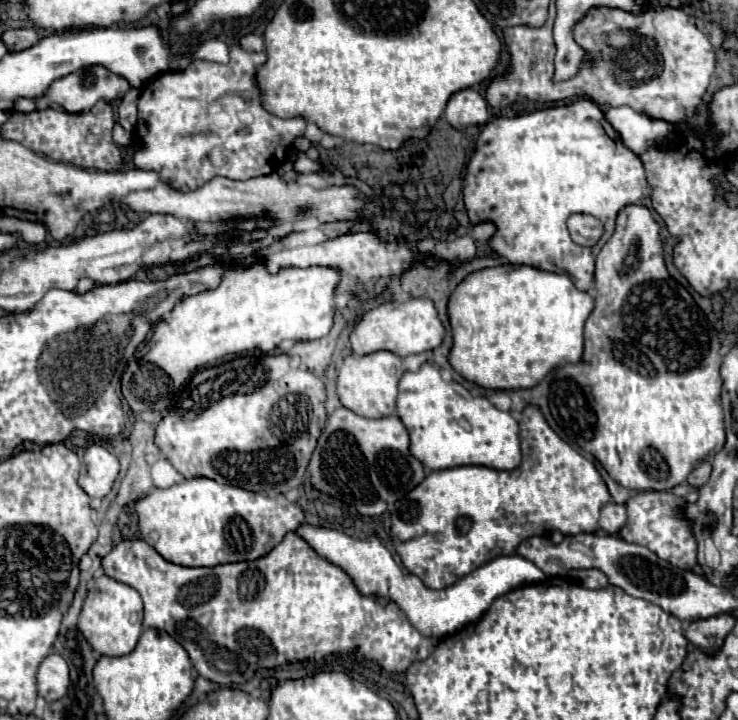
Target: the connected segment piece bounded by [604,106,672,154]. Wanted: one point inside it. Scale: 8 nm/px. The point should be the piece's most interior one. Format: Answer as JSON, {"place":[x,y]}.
{"place":[636,130]}

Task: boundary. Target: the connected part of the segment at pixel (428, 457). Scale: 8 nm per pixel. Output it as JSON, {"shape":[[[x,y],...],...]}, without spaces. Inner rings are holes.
{"shape":[[[422,364],[418,372],[406,372],[398,386],[398,416],[410,432],[410,450],[430,470],[454,466],[488,466],[514,470],[520,466],[518,422],[486,398],[470,396],[458,382],[444,382],[438,368]]]}

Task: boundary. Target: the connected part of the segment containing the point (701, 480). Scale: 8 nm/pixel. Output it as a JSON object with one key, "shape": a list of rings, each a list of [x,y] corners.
{"shape":[[[700,462],[692,472],[690,472],[690,476],[688,476],[688,484],[692,484],[692,486],[704,486],[706,482],[708,482],[708,478],[710,478],[710,472],[712,472],[712,466],[710,466],[710,462]]]}

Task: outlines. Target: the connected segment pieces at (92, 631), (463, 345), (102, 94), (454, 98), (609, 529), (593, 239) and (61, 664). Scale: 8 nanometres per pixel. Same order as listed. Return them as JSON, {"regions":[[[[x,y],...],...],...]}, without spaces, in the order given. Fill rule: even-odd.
{"regions":[[[[100,576],[94,582],[94,588],[88,592],[80,620],[78,630],[88,638],[88,644],[104,656],[126,656],[134,650],[140,634],[142,634],[142,600],[140,594],[108,576]]],[[[494,266],[494,268],[484,268],[478,272],[468,274],[452,292],[450,300],[448,300],[448,318],[450,318],[450,326],[452,326],[452,350],[448,354],[448,362],[452,364],[452,368],[464,376],[466,380],[488,388],[488,390],[516,390],[516,388],[534,388],[554,366],[558,364],[566,364],[566,362],[578,362],[582,356],[582,348],[584,348],[584,322],[588,318],[588,314],[594,308],[594,298],[586,292],[576,290],[576,286],[572,286],[572,280],[566,274],[552,274],[552,272],[544,272],[532,266]]],[[[90,66],[86,70],[78,70],[78,72],[72,72],[72,74],[64,76],[64,78],[54,80],[50,84],[48,92],[38,100],[38,108],[40,110],[46,110],[46,108],[62,108],[66,112],[88,112],[100,98],[116,100],[126,90],[128,90],[128,82],[124,82],[122,78],[116,78],[104,66]]],[[[464,88],[450,96],[444,116],[454,128],[464,128],[468,124],[484,124],[488,120],[486,106],[486,100],[474,88]]],[[[608,502],[602,506],[600,510],[600,520],[598,526],[606,532],[606,534],[616,534],[626,522],[626,506],[624,504],[616,504],[616,502]]],[[[572,214],[568,218],[568,232],[572,240],[580,246],[594,246],[602,236],[602,222],[588,214]]],[[[52,652],[50,656],[46,656],[42,660],[36,679],[37,692],[42,698],[46,698],[48,702],[62,698],[68,690],[68,684],[70,684],[66,660],[58,652]]]]}

